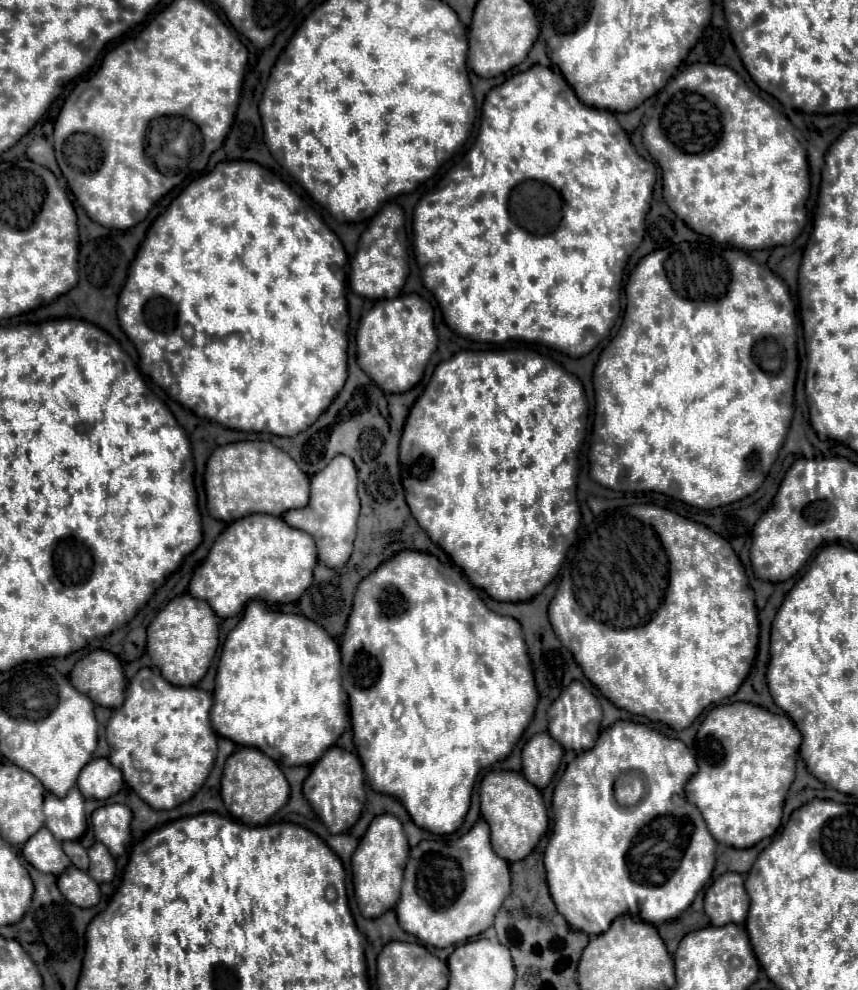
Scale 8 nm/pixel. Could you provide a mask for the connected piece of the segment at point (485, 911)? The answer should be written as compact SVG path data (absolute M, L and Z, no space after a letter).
M479 818L473 828L457 840L423 840L411 848L405 884L395 912L405 932L435 948L447 948L485 932L509 896L509 888L509 862L493 852L489 826Z

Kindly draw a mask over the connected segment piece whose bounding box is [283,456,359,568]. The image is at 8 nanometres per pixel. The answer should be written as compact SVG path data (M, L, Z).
M335 456L323 470L311 478L311 500L305 508L295 508L283 514L283 520L309 532L317 544L319 562L329 568L341 568L353 552L353 540L357 532L359 498L357 498L357 468L349 456Z

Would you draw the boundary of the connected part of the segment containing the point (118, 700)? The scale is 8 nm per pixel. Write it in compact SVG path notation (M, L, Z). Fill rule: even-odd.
M89 652L73 666L69 680L79 692L85 692L99 706L119 708L123 704L125 674L121 662L111 652Z

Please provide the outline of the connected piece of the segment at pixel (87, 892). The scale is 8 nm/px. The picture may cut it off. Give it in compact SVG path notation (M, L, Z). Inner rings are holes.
M69 866L57 876L57 886L61 894L79 908L91 908L99 902L99 884L83 870Z

